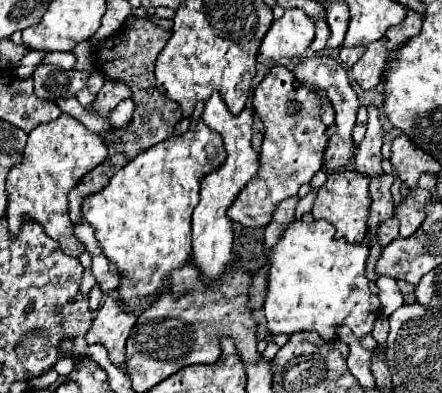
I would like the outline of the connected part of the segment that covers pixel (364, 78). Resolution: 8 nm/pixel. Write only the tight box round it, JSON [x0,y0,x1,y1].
[351,38,387,90]

